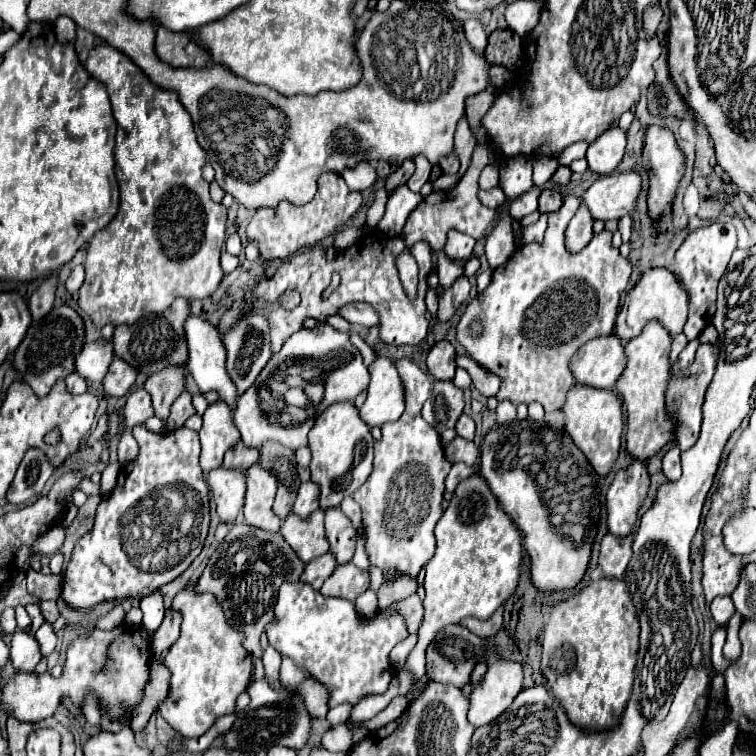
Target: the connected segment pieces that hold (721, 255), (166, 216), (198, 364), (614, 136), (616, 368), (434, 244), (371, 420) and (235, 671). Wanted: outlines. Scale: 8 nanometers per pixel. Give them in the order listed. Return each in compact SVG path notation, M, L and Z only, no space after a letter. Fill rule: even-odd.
M710 223L696 231L690 231L680 249L676 251L676 273L682 285L690 293L690 313L684 325L684 335L692 341L698 339L700 331L712 323L712 315L716 311L716 287L722 279L732 253L736 251L736 229L732 223Z
M96 45L86 61L86 71L92 73L94 79L102 81L108 89L108 97L112 103L112 111L114 111L114 119L118 125L116 131L116 147L114 147L114 159L116 159L116 177L118 177L118 185L120 185L120 209L116 213L116 217L100 231L92 237L92 241L88 243L88 255L86 255L86 281L80 287L80 299L78 305L82 311L86 311L96 327L104 327L106 323L114 323L114 325L132 325L136 323L142 315L146 313L162 313L170 301L174 301L176 297L184 297L188 301L196 301L196 299L208 299L214 295L214 291L218 289L218 285L224 281L226 273L220 267L220 253L222 253L222 245L224 245L224 233L226 233L226 207L222 203L214 203L210 199L208 193L208 181L204 181L202 177L202 167L206 165L206 153L204 149L198 145L196 141L196 133L192 127L192 119L190 113L186 113L184 105L178 101L178 93L170 91L170 89L162 89L158 85L154 85L144 73L142 69L138 69L138 65L134 65L134 61L130 61L130 57L126 57L122 51L114 49L112 45Z
M190 313L190 317L186 319L186 325L184 325L184 337L186 337L186 345L188 345L188 361L186 361L186 367L188 367L188 373L194 377L198 389L202 393L208 393L208 391L218 391L220 393L220 399L224 399L232 409L236 407L236 387L234 383L230 381L228 373L226 373L226 349L220 341L220 333L218 329L206 321L204 317L196 315L196 313Z
M616 125L610 127L588 147L586 151L588 169L598 175L612 173L622 161L624 147L626 147L626 131L622 131Z
M616 335L592 339L578 349L570 361L576 383L596 389L614 389L626 367L624 345Z
M478 145L472 153L472 165L466 171L466 175L458 181L458 185L452 187L450 191L432 191L410 214L404 229L402 229L402 235L400 235L402 241L408 247L412 247L418 241L426 241L430 245L430 249L434 253L438 253L438 251L442 251L444 235L448 233L448 229L456 229L460 233L474 237L474 239L486 237L492 223L494 223L494 215L496 215L494 209L482 205L478 199L478 177L486 165L488 165L488 147Z
M380 355L368 371L368 397L360 407L360 417L368 427L380 427L388 421L396 421L404 411L404 385L396 371L394 359Z
M194 583L186 585L182 591L176 593L172 601L172 609L178 609L184 619L182 619L180 637L164 657L164 665L170 669L172 679L170 679L170 693L158 711L182 739L198 739L212 727L212 723L218 717L230 715L234 711L234 703L238 695L246 691L252 681L252 671L254 671L252 655L246 653L246 649L242 647L242 633L238 633L238 629L234 629L226 621L222 609L218 609L218 601L214 601L210 593L194 593Z

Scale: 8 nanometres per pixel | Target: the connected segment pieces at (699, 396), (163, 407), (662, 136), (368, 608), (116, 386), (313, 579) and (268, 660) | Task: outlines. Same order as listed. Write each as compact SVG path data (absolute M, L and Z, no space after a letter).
M702 343L696 351L696 359L692 363L692 367L684 373L688 381L670 381L668 385L668 393L666 393L666 407L670 409L670 415L674 419L678 419L678 427L676 427L676 443L680 445L682 451L690 449L700 433L700 423L702 423L702 401L704 401L704 393L708 383L712 381L714 375L714 367L716 367L716 347L710 343Z
M170 365L148 377L144 389L152 397L152 407L156 417L168 419L170 405L184 391L184 383L186 383L186 373L182 365Z
M652 125L646 129L646 139L644 139L644 149L642 149L642 163L644 169L650 175L650 191L648 191L648 209L650 209L650 217L654 221L658 221L658 217L670 209L674 195L676 195L676 187L682 179L684 173L684 155L676 145L674 133L668 127L658 127Z
M366 589L358 599L356 599L356 609L362 615L370 615L378 609L378 601L376 601L376 591L374 589Z
M116 357L104 379L104 391L112 397L124 397L130 391L130 387L136 383L136 377L138 377L138 373L134 369L130 369L130 365L126 365L126 361Z
M326 553L322 557L316 557L314 561L310 561L300 577L302 583L312 585L316 591L322 587L324 579L328 579L332 575L332 571L336 569L336 561L332 557L332 553Z
M266 647L264 655L262 655L262 663L264 663L266 679L272 685L276 685L278 683L278 669L280 669L280 653L274 647Z

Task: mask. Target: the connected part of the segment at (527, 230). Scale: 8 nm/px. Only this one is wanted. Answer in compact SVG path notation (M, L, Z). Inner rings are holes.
M541 214L540 219L534 223L534 225L530 225L530 227L522 227L520 229L520 241L522 241L522 245L528 245L528 243L542 243L542 239L544 239L544 231L546 231L548 226L548 215Z

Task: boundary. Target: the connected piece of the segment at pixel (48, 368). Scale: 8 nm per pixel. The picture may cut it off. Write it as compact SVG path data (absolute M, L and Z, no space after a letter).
M68 305L54 307L42 321L30 325L22 345L14 353L14 365L38 397L44 397L58 379L74 373L74 357L82 351L82 345L86 343L84 337L84 321Z

